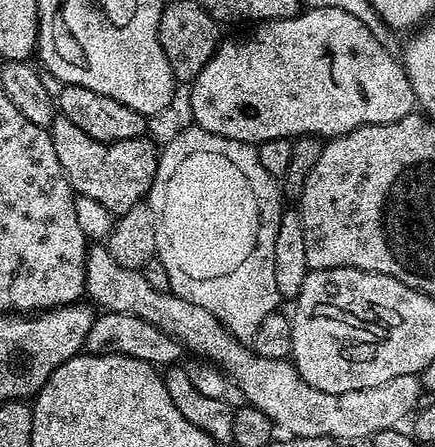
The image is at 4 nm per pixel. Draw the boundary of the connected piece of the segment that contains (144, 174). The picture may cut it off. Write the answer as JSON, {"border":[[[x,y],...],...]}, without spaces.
{"border":[[[60,115],[54,116],[48,130],[55,156],[59,158],[59,167],[63,167],[63,175],[76,196],[95,199],[114,215],[131,211],[131,207],[142,204],[148,198],[149,188],[157,174],[159,156],[158,146],[153,146],[148,136],[122,141],[96,141],[87,135],[87,131],[79,131],[71,119]]]}

